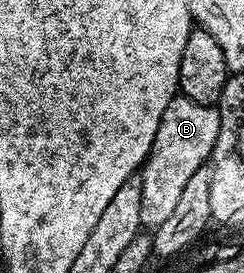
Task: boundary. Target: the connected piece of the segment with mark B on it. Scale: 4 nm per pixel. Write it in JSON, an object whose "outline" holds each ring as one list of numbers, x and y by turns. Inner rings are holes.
{"outline":[[175,95,172,103,168,103,168,111,164,111,164,119,160,119,150,156,140,170,140,223,147,230,156,230,160,223,167,221,177,206,188,179,192,179,193,173,209,162,216,135,220,131,221,118,215,106,201,105,181,95]]}

